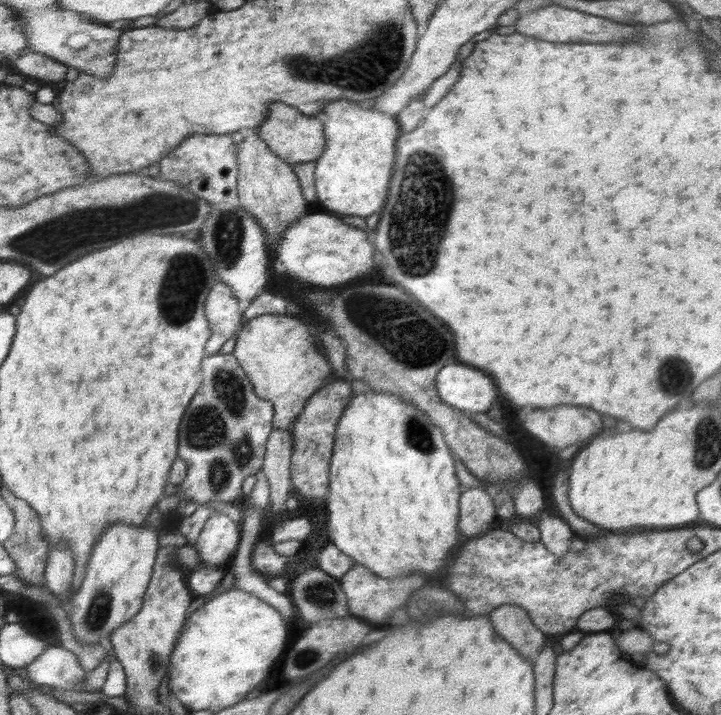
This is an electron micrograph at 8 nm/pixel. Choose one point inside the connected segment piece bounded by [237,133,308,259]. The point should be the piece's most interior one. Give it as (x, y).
(267, 187)

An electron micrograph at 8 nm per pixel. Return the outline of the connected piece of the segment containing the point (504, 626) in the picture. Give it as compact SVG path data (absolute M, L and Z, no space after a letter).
M508 603L494 607L494 610L491 610L488 616L490 616L490 622L494 626L496 634L502 636L504 640L507 640L512 645L512 648L515 648L533 664L537 654L543 647L546 636L533 625L528 613L521 606Z

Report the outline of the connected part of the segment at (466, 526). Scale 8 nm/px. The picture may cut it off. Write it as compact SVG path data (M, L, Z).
M480 487L464 489L459 499L458 530L470 537L478 537L488 531L497 517L494 493Z

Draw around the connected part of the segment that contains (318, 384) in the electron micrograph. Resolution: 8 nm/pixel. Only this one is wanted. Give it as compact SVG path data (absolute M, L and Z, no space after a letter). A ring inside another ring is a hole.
M263 314L244 321L237 334L236 346L232 353L246 373L246 377L252 382L254 395L273 404L274 429L291 431L310 396L316 394L324 384L328 384L328 381L334 380L334 370L325 350L316 337L312 336L308 326L290 314Z

